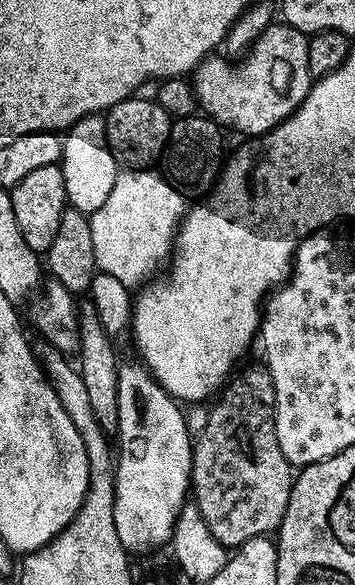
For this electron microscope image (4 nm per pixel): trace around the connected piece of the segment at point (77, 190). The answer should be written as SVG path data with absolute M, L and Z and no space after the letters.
M103 115L81 118L67 130L63 137L62 160L59 166L64 176L69 207L87 216L94 214L95 210L108 200L120 173L120 164L115 160L107 142L106 119Z

